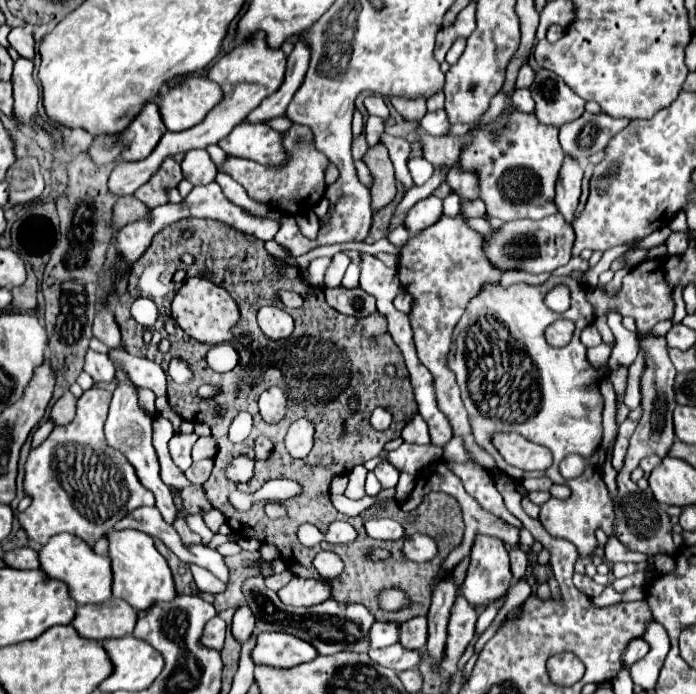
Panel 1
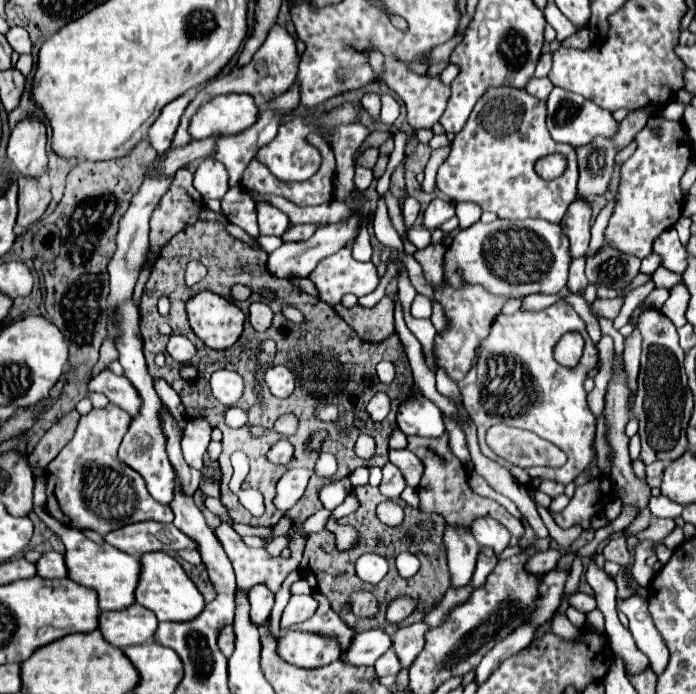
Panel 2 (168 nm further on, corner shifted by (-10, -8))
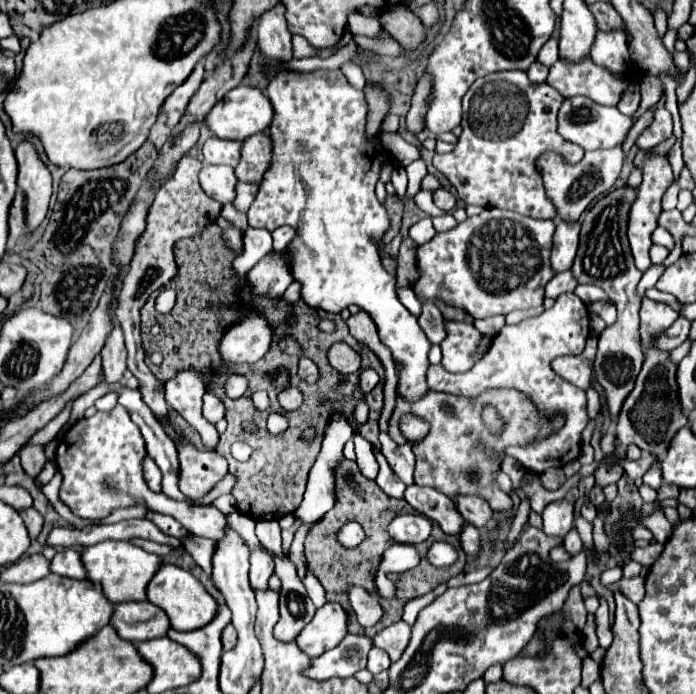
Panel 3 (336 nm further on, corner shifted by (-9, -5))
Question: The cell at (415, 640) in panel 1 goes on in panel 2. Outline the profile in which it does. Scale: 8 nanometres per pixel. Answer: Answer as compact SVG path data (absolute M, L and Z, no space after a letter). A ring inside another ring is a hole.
M417 622L405 628L399 628L393 634L393 650L397 654L397 658L401 660L402 668L400 672L408 672L409 666L415 662L415 658L421 654L423 646L425 646L425 634L427 634L429 626L425 622Z

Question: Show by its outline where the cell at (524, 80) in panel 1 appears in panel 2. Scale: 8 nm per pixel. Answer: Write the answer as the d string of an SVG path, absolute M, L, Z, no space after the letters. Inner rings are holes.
M547 52L547 54L541 54L541 58L539 58L539 64L537 64L537 68L535 68L535 78L545 78L547 74L549 74L549 70L551 70L551 52Z

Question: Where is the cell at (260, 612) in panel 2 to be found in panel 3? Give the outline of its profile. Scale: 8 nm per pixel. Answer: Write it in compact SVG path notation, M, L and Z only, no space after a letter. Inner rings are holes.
M264 547L254 549L250 553L250 585L266 589L272 573L274 573L274 559L270 557L270 553Z

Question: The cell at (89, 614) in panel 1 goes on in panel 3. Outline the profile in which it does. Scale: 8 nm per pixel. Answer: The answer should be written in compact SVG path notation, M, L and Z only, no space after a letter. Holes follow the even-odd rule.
M132 601L114 605L114 615L110 623L122 639L138 643L164 637L170 629L166 613L154 607L150 601L138 601L138 603Z

